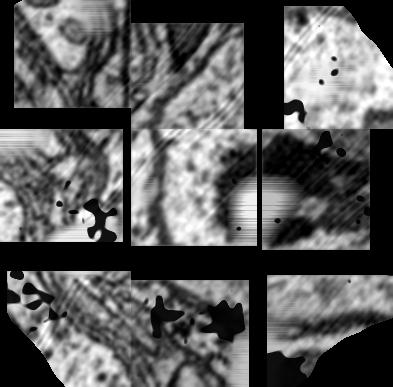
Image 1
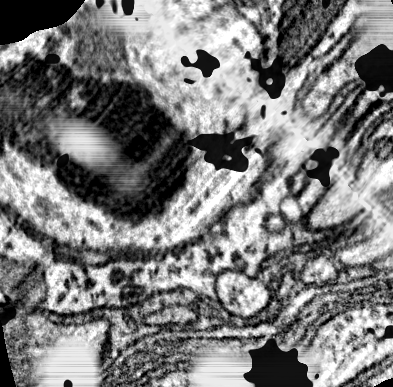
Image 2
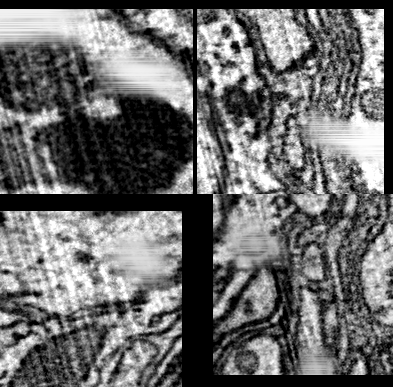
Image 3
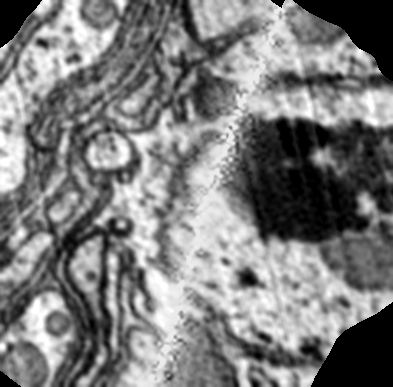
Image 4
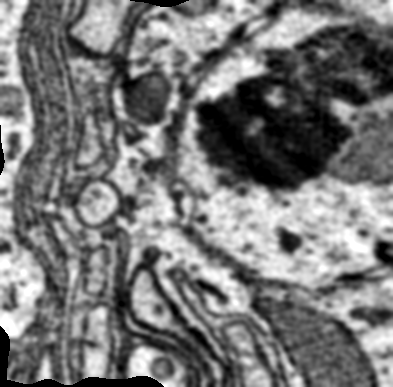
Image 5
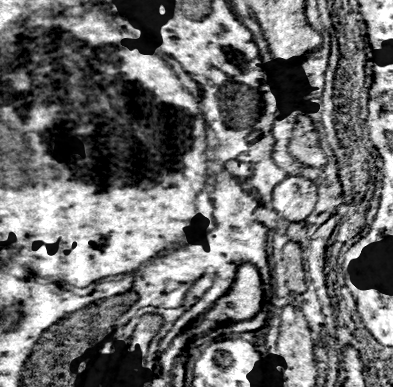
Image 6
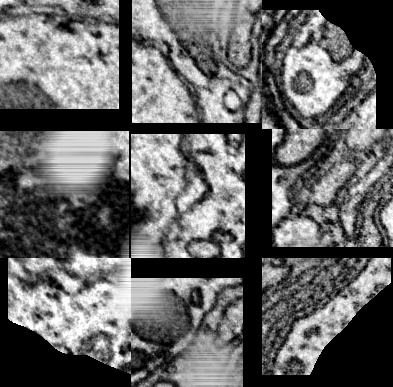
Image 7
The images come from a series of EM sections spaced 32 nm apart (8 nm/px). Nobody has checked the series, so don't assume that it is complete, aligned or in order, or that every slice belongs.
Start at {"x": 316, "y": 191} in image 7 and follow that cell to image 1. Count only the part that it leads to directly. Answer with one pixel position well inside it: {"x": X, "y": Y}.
{"x": 65, "y": 168}

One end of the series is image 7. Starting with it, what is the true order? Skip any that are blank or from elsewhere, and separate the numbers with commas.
7, 6, 5, 4, 3, 2, 1

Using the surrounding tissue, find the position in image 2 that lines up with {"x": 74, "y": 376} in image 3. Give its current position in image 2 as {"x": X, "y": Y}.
{"x": 316, "y": 31}

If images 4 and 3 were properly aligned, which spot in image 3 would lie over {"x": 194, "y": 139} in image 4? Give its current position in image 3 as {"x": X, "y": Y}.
{"x": 226, "y": 150}

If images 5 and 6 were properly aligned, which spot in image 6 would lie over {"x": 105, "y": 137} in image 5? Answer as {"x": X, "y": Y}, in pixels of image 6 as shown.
{"x": 285, "y": 137}

